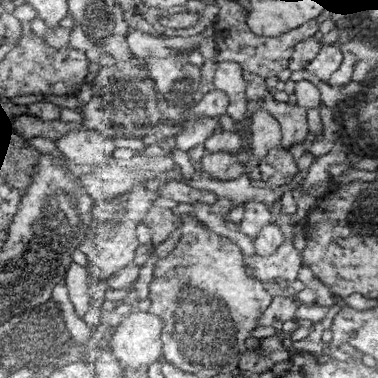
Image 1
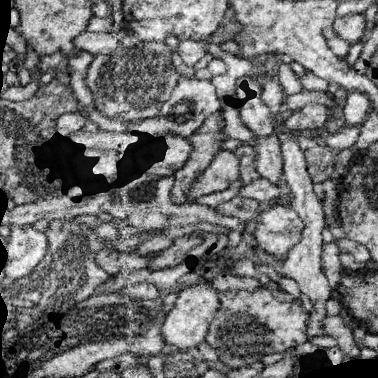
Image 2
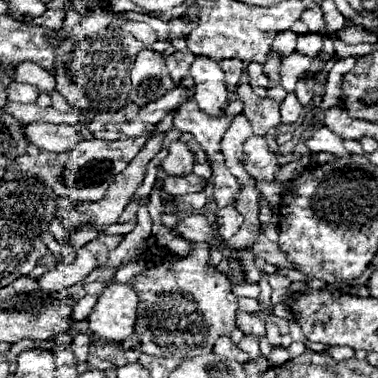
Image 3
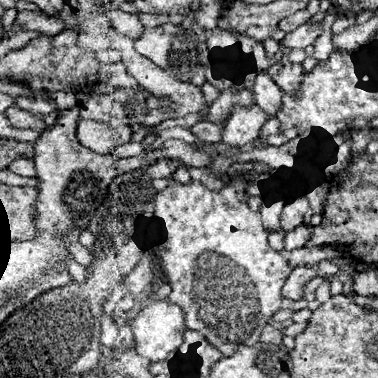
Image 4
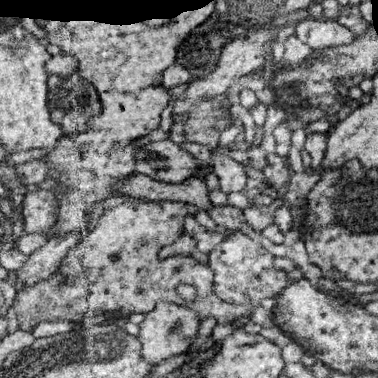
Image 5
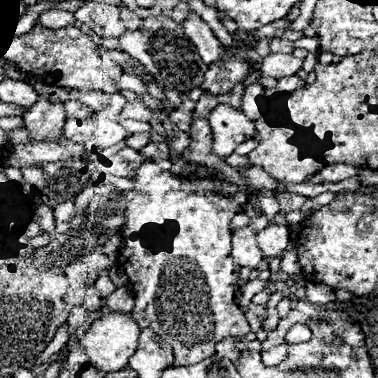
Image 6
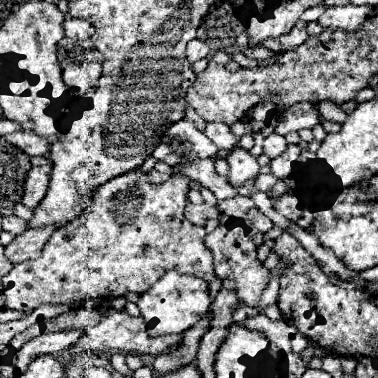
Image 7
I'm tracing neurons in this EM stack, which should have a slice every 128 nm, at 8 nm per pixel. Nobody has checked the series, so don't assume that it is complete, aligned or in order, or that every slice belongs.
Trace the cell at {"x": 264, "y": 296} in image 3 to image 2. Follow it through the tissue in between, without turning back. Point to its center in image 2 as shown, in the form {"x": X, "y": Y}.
{"x": 331, "y": 258}

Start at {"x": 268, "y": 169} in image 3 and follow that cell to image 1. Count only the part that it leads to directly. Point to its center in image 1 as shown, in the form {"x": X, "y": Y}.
{"x": 279, "y": 168}

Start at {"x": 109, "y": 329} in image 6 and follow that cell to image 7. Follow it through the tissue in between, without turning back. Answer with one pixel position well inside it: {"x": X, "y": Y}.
{"x": 175, "y": 303}

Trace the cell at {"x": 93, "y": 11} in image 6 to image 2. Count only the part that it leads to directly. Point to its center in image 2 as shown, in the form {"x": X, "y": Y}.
{"x": 191, "y": 51}

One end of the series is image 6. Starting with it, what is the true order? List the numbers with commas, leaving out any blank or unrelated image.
6, 4, 1, 3, 2, 5, 7

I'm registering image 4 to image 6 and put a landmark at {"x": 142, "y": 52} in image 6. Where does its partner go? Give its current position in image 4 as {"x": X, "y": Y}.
{"x": 147, "y": 44}

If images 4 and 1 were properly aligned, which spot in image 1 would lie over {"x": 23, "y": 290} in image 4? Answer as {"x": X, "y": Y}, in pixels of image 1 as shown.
{"x": 0, "y": 290}

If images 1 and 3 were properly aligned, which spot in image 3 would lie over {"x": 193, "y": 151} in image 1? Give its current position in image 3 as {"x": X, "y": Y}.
{"x": 165, "y": 133}

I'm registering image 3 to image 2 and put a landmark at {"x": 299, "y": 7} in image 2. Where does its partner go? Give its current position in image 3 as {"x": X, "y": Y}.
{"x": 268, "y": 11}

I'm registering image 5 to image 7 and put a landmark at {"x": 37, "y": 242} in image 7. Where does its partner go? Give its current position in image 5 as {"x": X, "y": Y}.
{"x": 35, "y": 275}

